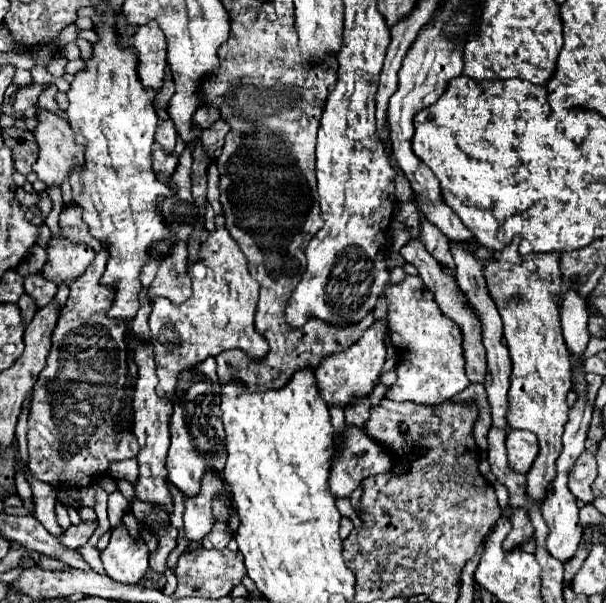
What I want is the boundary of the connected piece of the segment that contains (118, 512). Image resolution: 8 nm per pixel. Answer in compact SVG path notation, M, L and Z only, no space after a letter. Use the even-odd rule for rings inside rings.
M119 491L111 493L111 497L109 497L109 521L111 521L111 527L121 525L123 509L125 509L127 505L129 505L129 503L127 503L127 499L125 499Z

